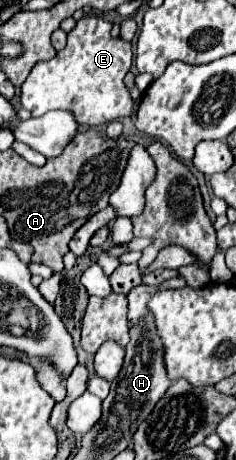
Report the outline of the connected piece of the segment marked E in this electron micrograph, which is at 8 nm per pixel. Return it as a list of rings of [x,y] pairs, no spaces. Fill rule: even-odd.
[[[81,18],[69,32],[67,46],[57,52],[55,58],[39,62],[23,82],[23,108],[27,108],[35,118],[52,110],[66,110],[75,116],[77,124],[83,126],[101,126],[131,116],[135,106],[123,82],[133,64],[131,42],[113,38],[111,28],[113,24],[103,18]]]

